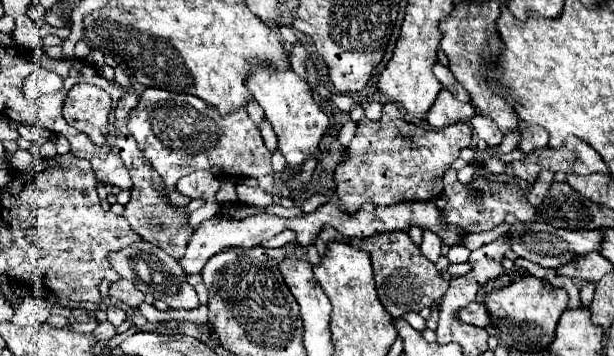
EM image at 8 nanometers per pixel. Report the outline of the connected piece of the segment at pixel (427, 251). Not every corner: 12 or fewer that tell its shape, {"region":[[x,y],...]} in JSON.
{"region":[[423,233],[421,253],[437,263],[441,239],[437,235]]}

